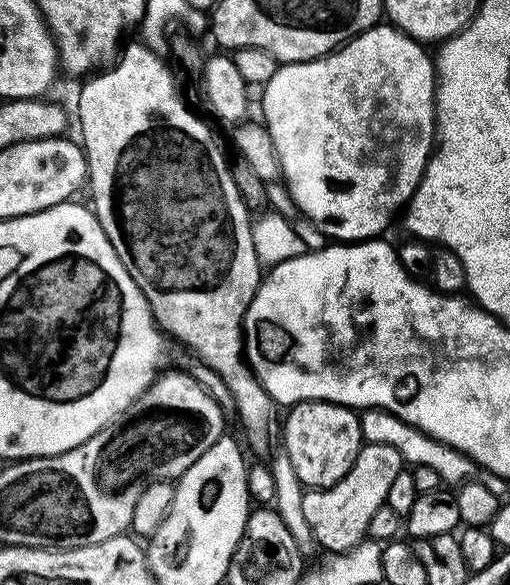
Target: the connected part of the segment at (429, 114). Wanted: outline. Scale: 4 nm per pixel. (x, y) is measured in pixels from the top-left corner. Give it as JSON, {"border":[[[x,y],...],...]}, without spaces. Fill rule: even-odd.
{"border":[[[377,25],[371,27],[369,31],[364,31],[361,35],[356,36],[355,39],[349,39],[347,43],[343,44],[339,49],[327,54],[321,55],[318,59],[312,59],[308,63],[285,63],[277,66],[274,77],[268,83],[264,84],[264,98],[262,100],[262,107],[264,107],[264,116],[262,116],[263,122],[266,124],[270,137],[272,138],[272,144],[276,150],[276,156],[280,159],[280,173],[283,182],[288,182],[288,191],[291,199],[295,205],[301,210],[301,216],[310,220],[320,232],[322,232],[327,238],[340,239],[342,241],[358,241],[360,239],[366,239],[378,234],[382,228],[384,228],[390,221],[394,212],[398,208],[400,210],[407,204],[412,198],[413,192],[416,191],[417,185],[420,183],[420,179],[424,176],[424,166],[428,163],[428,157],[432,153],[434,146],[434,140],[436,137],[436,68],[434,66],[433,56],[427,55],[425,48],[416,40],[411,39],[409,35],[405,35],[403,31],[397,29],[395,26]]]}

